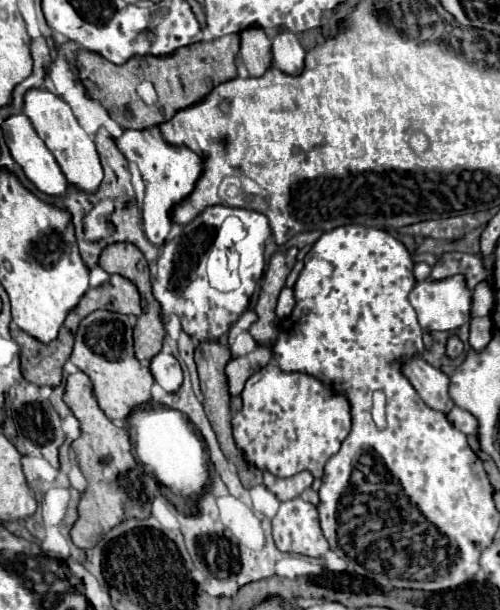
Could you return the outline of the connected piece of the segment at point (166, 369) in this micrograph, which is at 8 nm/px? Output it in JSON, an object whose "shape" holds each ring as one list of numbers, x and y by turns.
{"shape":[[159,351,157,355,153,355,149,369,151,369,155,381,169,393,175,393,183,383,183,373,181,373,179,361,165,351]]}

